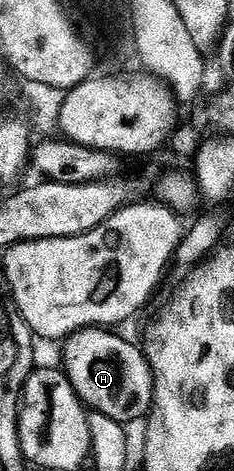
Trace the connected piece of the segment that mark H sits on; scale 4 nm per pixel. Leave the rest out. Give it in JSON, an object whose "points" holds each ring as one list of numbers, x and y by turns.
{"points":[[82,328,78,332,71,332,64,341,66,349,62,352,62,360,66,377,70,379,70,385,76,390,87,409,100,412,120,422,123,426,130,426,133,420,138,420,150,410,154,401,154,371,150,368,141,347,129,344,122,336,117,336,117,331,104,328]]}

